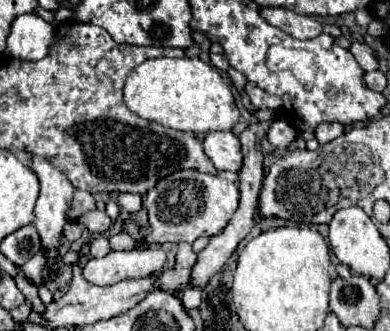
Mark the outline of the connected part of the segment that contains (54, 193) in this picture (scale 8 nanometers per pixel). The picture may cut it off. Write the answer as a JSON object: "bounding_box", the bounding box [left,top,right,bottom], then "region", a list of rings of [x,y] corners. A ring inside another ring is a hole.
{"bounding_box":[27,155,73,279],"region":[[[27,155],[29,159],[29,167],[37,173],[39,177],[39,183],[41,183],[41,195],[35,203],[35,229],[39,231],[39,237],[41,237],[41,249],[43,249],[43,255],[49,259],[49,263],[45,265],[45,271],[47,271],[47,279],[53,279],[57,277],[57,271],[59,271],[59,247],[61,247],[61,237],[63,237],[63,227],[67,223],[67,213],[71,209],[71,197],[73,197],[73,185],[69,183],[69,179],[57,171],[53,165],[49,165],[47,159],[41,159],[37,155]]]}

